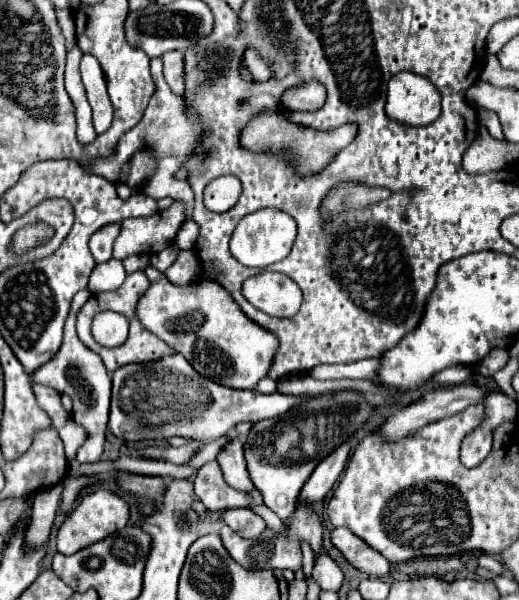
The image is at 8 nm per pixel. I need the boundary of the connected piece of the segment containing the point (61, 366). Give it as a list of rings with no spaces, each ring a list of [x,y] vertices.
[[[80,291],[78,295],[74,295],[72,299],[72,309],[70,309],[70,315],[66,319],[66,325],[64,325],[64,343],[58,351],[58,355],[54,355],[54,359],[50,359],[50,363],[42,365],[34,375],[32,375],[32,381],[34,383],[42,383],[42,385],[48,385],[48,387],[54,387],[58,393],[66,393],[72,397],[74,401],[74,409],[72,409],[72,417],[74,421],[78,421],[86,433],[88,433],[88,439],[86,443],[78,449],[78,455],[76,455],[76,461],[80,463],[96,463],[102,455],[102,447],[104,447],[104,433],[106,433],[106,423],[108,423],[108,407],[110,407],[110,375],[102,363],[102,359],[90,351],[76,335],[74,331],[74,323],[76,323],[76,313],[80,311],[80,307],[90,299],[90,291]]]

